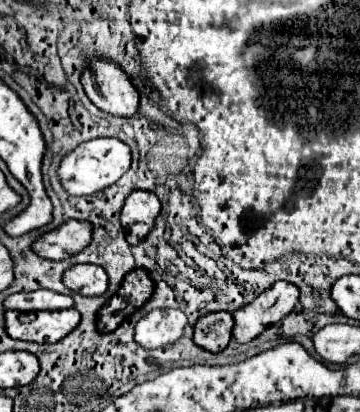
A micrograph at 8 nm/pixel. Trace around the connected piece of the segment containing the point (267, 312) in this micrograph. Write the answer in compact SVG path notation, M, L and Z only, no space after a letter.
M274 282L250 304L238 308L234 316L232 336L236 342L254 340L264 328L280 322L298 304L298 288L290 282Z

